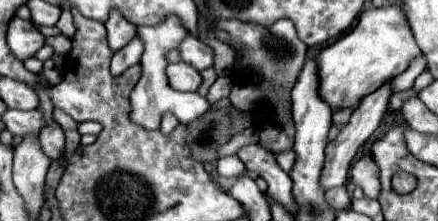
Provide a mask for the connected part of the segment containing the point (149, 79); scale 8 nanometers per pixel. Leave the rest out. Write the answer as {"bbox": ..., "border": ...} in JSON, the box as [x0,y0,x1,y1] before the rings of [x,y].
{"bbox":[130,16,210,130],"border":[[[170,16],[166,18],[166,24],[158,24],[158,26],[138,26],[136,28],[136,36],[144,42],[144,54],[142,54],[142,78],[138,82],[138,86],[132,90],[130,102],[132,102],[132,122],[144,126],[146,130],[158,130],[160,128],[160,120],[164,116],[164,112],[172,112],[176,114],[176,118],[182,124],[194,122],[198,120],[204,112],[206,106],[210,106],[206,102],[206,98],[202,98],[196,92],[176,92],[170,88],[168,78],[166,78],[166,52],[176,48],[182,38],[186,38],[186,30],[182,30],[182,24],[178,22],[178,18]]]}

